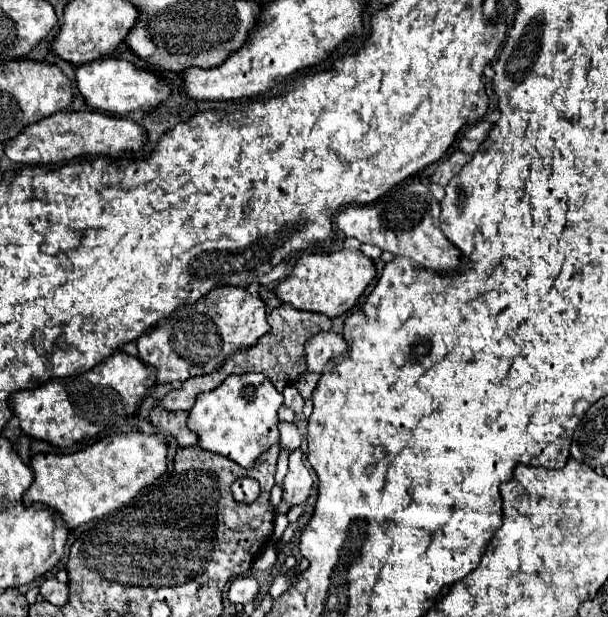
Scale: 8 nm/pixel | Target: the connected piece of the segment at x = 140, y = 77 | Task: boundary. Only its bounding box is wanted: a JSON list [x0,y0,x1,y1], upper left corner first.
[75,57,169,115]

